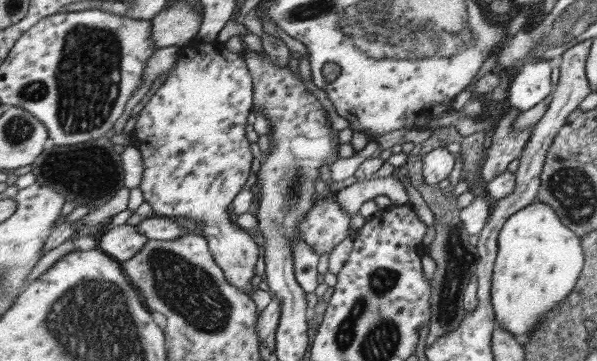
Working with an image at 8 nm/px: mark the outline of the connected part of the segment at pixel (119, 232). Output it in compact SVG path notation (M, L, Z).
M123 224L103 231L98 237L97 247L114 260L123 263L130 260L148 239L134 225Z

